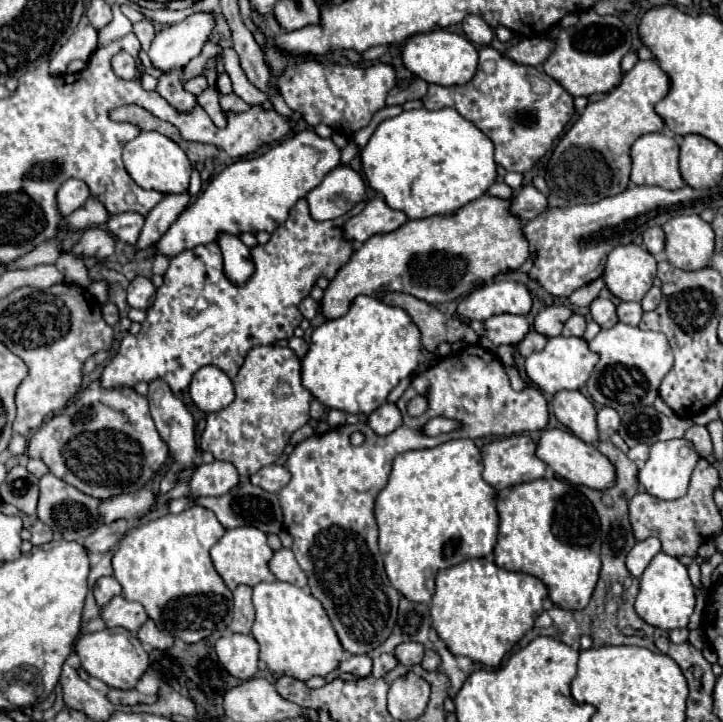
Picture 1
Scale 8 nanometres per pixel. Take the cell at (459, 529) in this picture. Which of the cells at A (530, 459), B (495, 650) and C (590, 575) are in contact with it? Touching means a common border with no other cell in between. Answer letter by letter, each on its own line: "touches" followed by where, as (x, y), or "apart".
A: touches (483, 470)
B: touches (453, 566)
C: touches (498, 523)

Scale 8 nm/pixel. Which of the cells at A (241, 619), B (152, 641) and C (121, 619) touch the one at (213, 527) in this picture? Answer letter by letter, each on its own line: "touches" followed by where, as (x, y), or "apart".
A: touches (231, 610)
B: touches (161, 629)
C: touches (137, 602)

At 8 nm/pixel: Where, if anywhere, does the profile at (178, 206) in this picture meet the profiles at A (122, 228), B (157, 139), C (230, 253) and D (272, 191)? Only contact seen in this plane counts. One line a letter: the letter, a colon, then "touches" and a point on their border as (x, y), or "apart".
A: touches (141, 230)
B: touches (175, 193)
C: apart
D: touches (173, 222)

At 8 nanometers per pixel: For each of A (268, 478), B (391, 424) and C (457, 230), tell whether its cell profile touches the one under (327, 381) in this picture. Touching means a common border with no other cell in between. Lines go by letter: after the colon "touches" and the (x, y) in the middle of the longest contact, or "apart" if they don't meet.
A: apart
B: touches (377, 408)
C: touches (350, 305)

